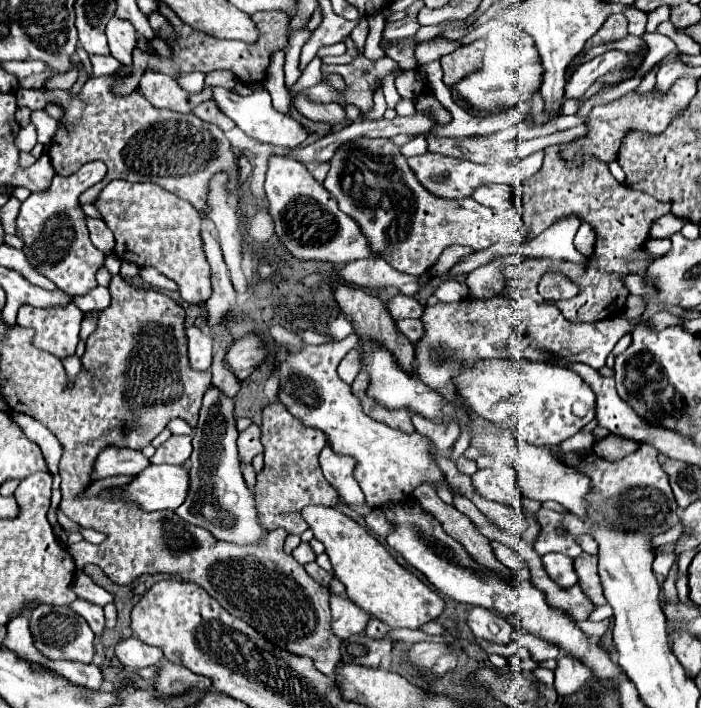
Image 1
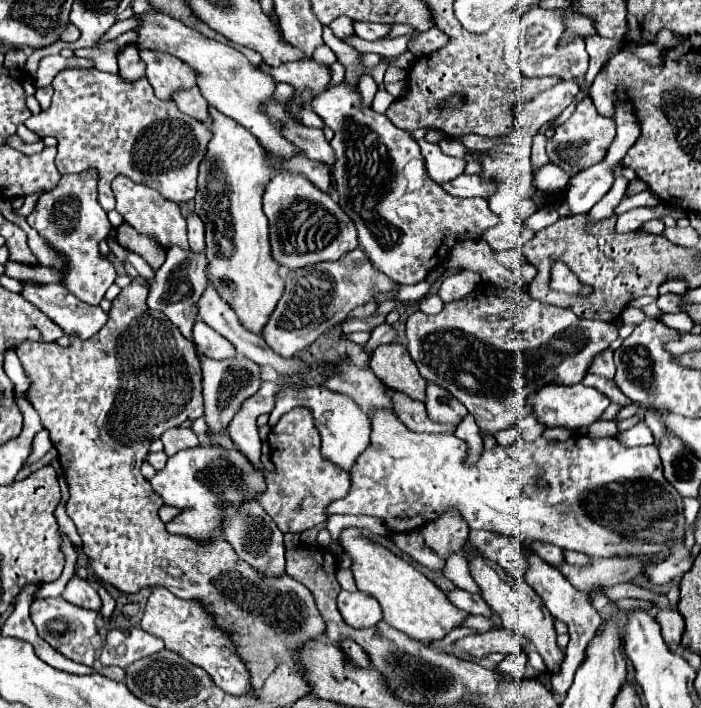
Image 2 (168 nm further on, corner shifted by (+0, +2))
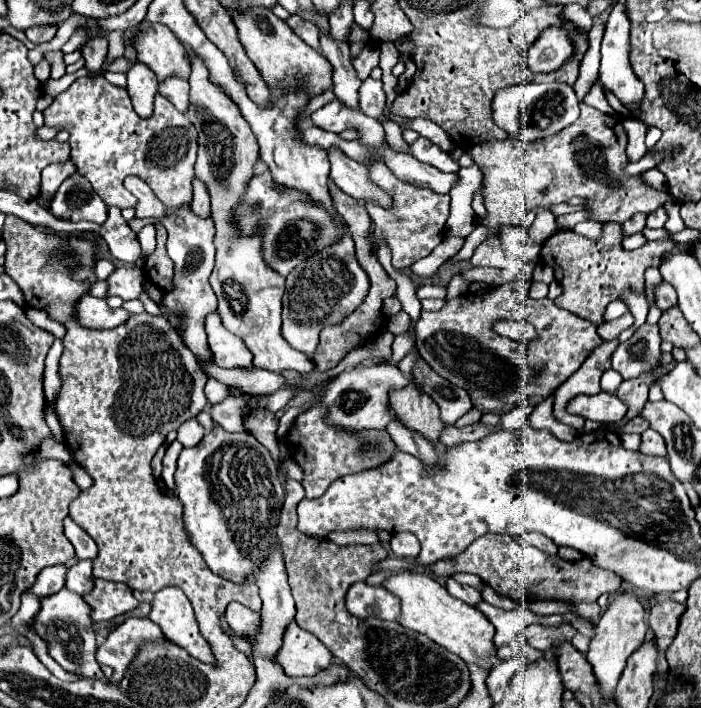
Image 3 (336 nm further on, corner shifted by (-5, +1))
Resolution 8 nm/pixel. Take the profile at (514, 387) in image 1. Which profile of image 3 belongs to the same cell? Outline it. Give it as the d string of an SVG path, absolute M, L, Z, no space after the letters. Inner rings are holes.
M599 392L595 396L577 396L569 402L567 410L571 414L579 414L583 418L601 422L601 424L615 424L625 418L627 404L623 404L615 394Z

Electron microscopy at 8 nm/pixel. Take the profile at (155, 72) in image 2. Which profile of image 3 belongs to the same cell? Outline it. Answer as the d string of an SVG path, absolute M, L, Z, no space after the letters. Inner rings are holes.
M139 22L139 26L131 28L131 32L135 32L137 60L147 64L159 76L159 82L171 74L181 78L191 74L183 44L175 40L175 34L167 26Z

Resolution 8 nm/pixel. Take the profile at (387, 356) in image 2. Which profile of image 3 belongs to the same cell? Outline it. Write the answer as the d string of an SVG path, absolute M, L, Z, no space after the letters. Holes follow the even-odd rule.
M415 384L391 392L391 410L407 428L431 440L433 446L443 448L439 444L439 432L443 432L445 424L439 418L439 408Z

